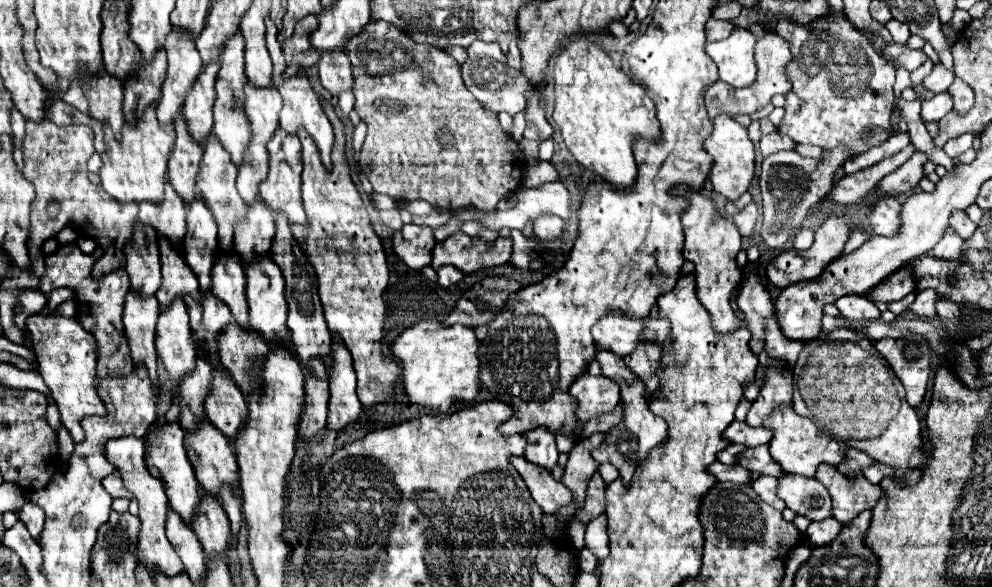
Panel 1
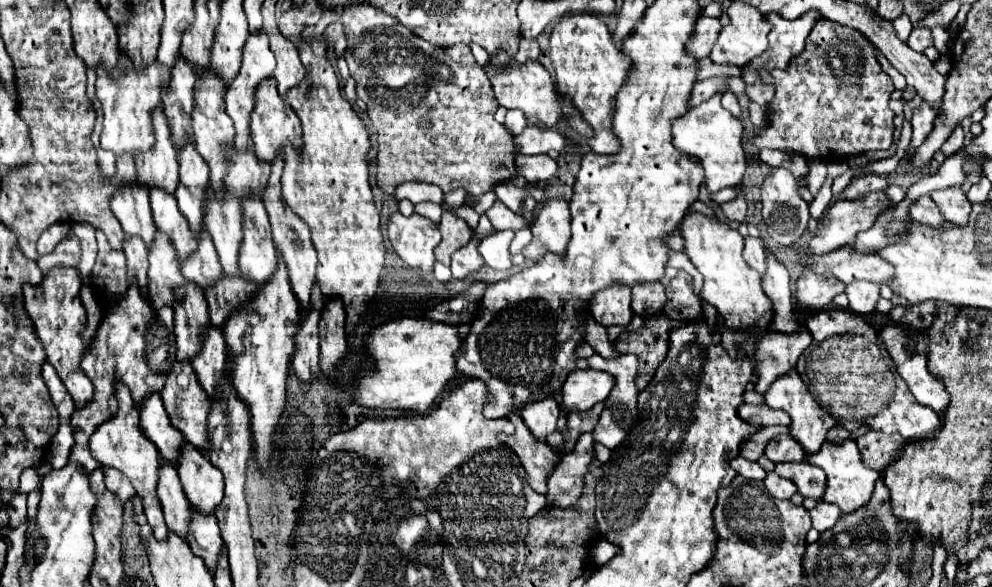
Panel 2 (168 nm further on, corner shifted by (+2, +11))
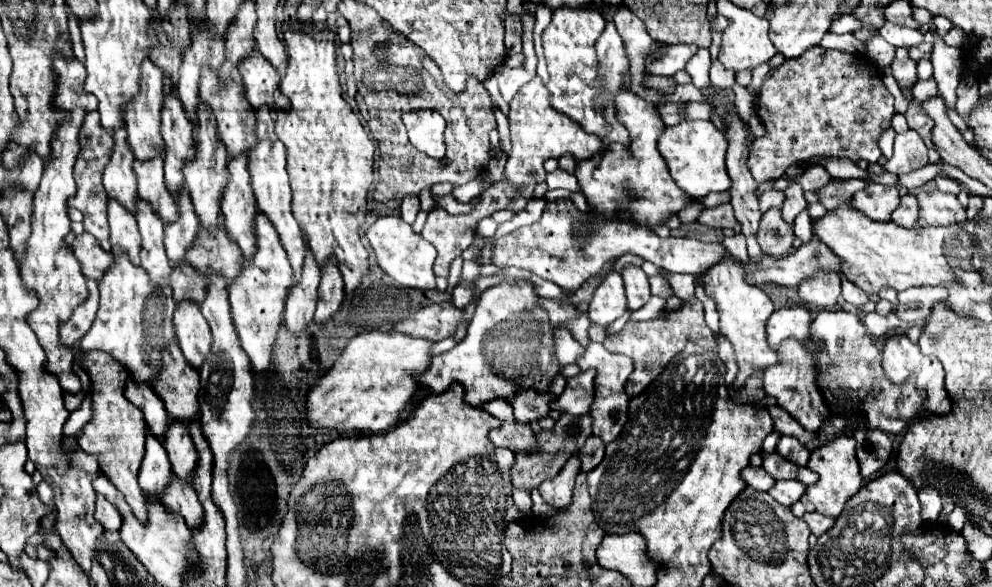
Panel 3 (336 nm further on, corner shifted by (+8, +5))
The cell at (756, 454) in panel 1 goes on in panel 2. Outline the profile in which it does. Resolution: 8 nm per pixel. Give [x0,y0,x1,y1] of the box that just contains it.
[765,435,805,463]

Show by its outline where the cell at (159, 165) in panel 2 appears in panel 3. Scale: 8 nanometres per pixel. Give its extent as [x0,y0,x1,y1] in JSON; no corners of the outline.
[125,59,163,159]

